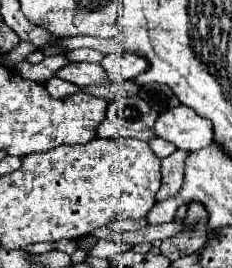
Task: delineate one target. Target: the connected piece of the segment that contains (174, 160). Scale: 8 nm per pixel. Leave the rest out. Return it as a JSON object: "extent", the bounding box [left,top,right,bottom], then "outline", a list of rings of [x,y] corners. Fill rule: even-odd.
{"extent":[157,150,187,202],"outline":[[[177,150],[169,158],[163,160],[161,164],[161,188],[157,194],[157,202],[171,198],[175,192],[179,192],[181,182],[183,182],[183,158],[187,158],[187,152]]]}

